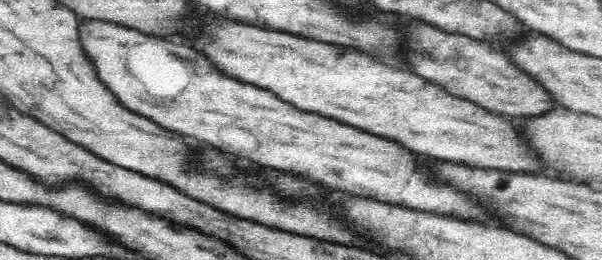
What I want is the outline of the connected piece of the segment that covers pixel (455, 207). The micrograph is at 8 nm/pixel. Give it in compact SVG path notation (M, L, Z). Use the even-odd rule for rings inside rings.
M80 18L77 24L77 35L83 53L87 55L87 59L91 61L99 76L97 79L105 84L105 88L109 88L117 103L139 116L153 120L165 130L171 130L183 136L195 136L197 140L209 143L213 148L231 152L237 157L249 158L261 166L273 166L279 170L301 174L303 178L321 182L331 190L369 196L381 202L399 204L413 210L448 214L453 218L498 226L489 215L485 214L485 209L477 206L475 201L465 198L465 194L457 193L451 186L445 186L445 184L441 186L429 184L427 176L429 172L423 166L417 168L415 154L411 154L403 146L377 138L373 134L365 134L351 126L343 126L329 118L295 110L293 106L289 106L287 102L281 102L279 98L275 98L275 94L269 94L267 90L261 90L243 82L235 82L233 78L229 78L207 60L203 53L187 45L97 19Z

